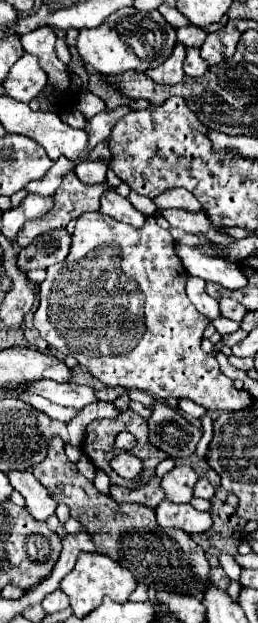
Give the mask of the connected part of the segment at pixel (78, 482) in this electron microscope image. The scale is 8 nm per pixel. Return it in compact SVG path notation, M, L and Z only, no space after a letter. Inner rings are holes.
M53 438L49 442L49 454L33 468L33 476L47 488L55 502L69 506L71 518L83 524L99 554L105 554L125 566L135 576L135 580L145 584L151 592L203 596L203 588L207 588L207 580L211 580L211 568L201 546L195 544L183 530L159 528L153 508L147 508L145 504L119 504L111 496L101 494L95 484L79 474L77 466L65 456L63 440Z

